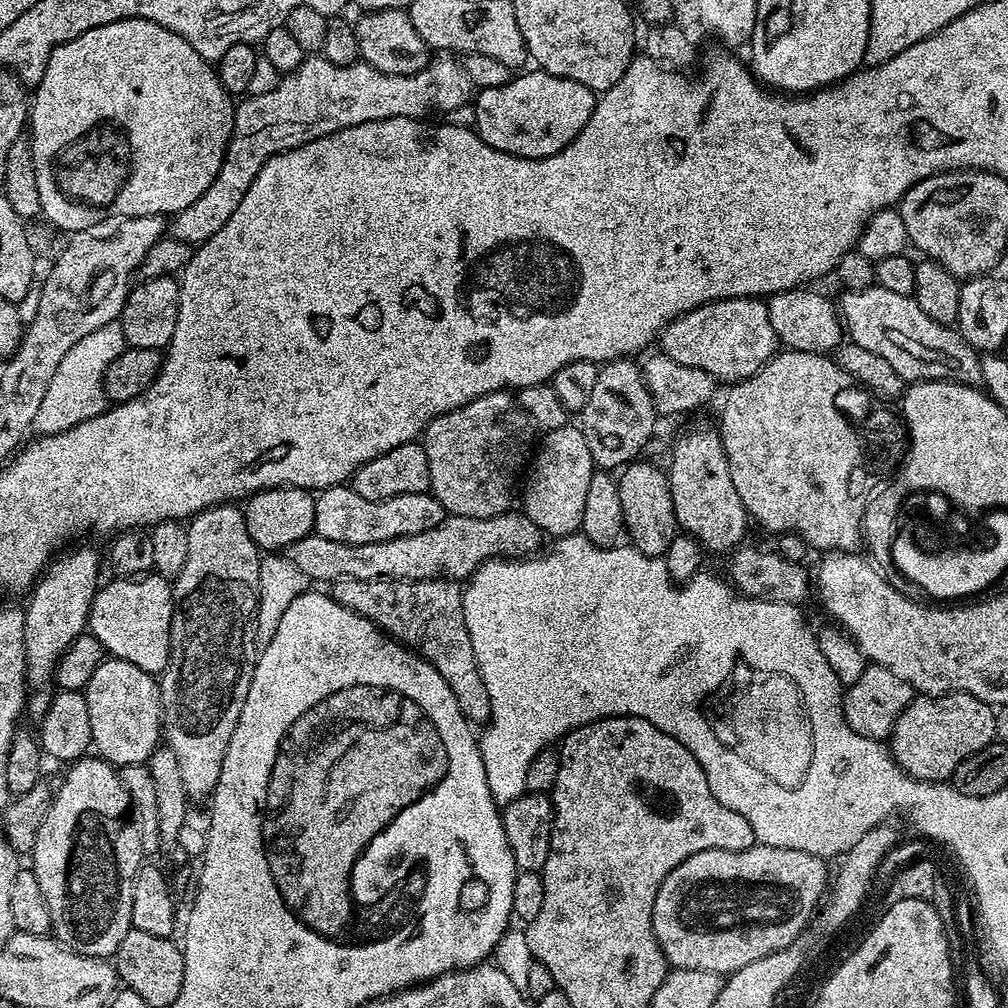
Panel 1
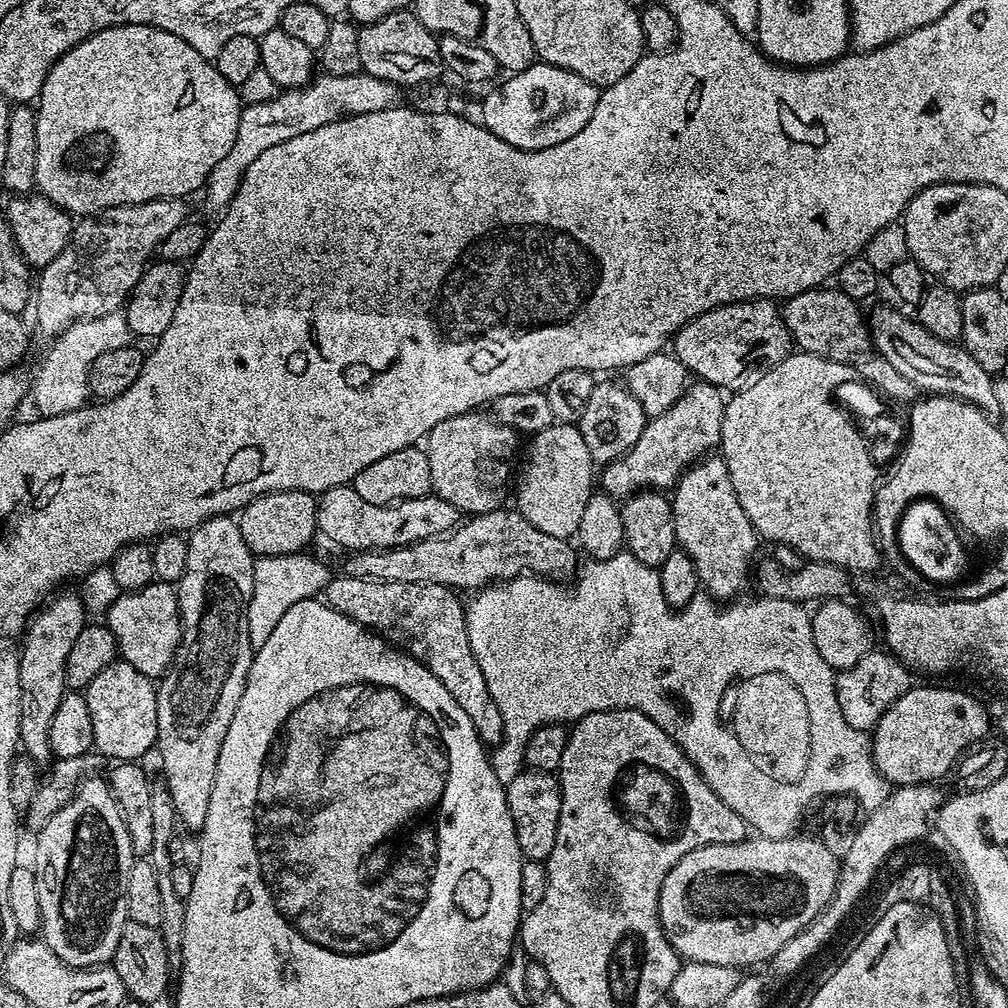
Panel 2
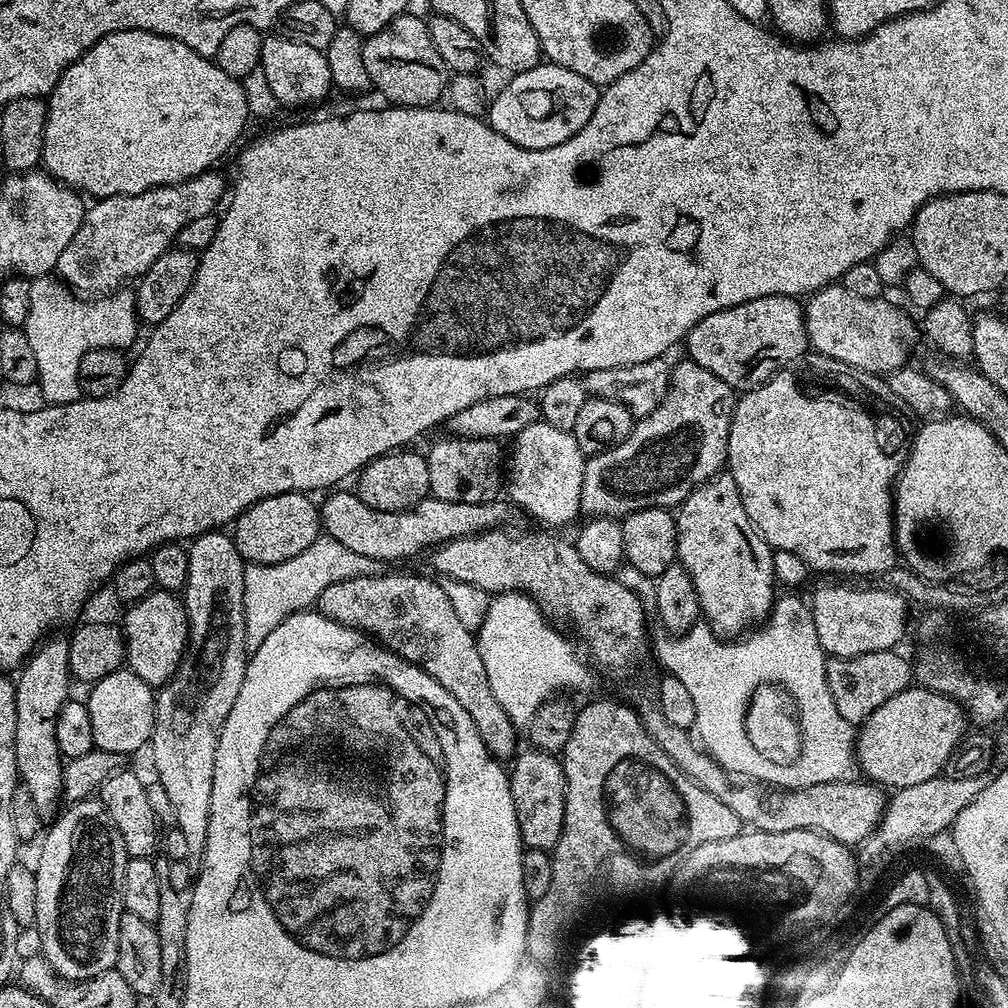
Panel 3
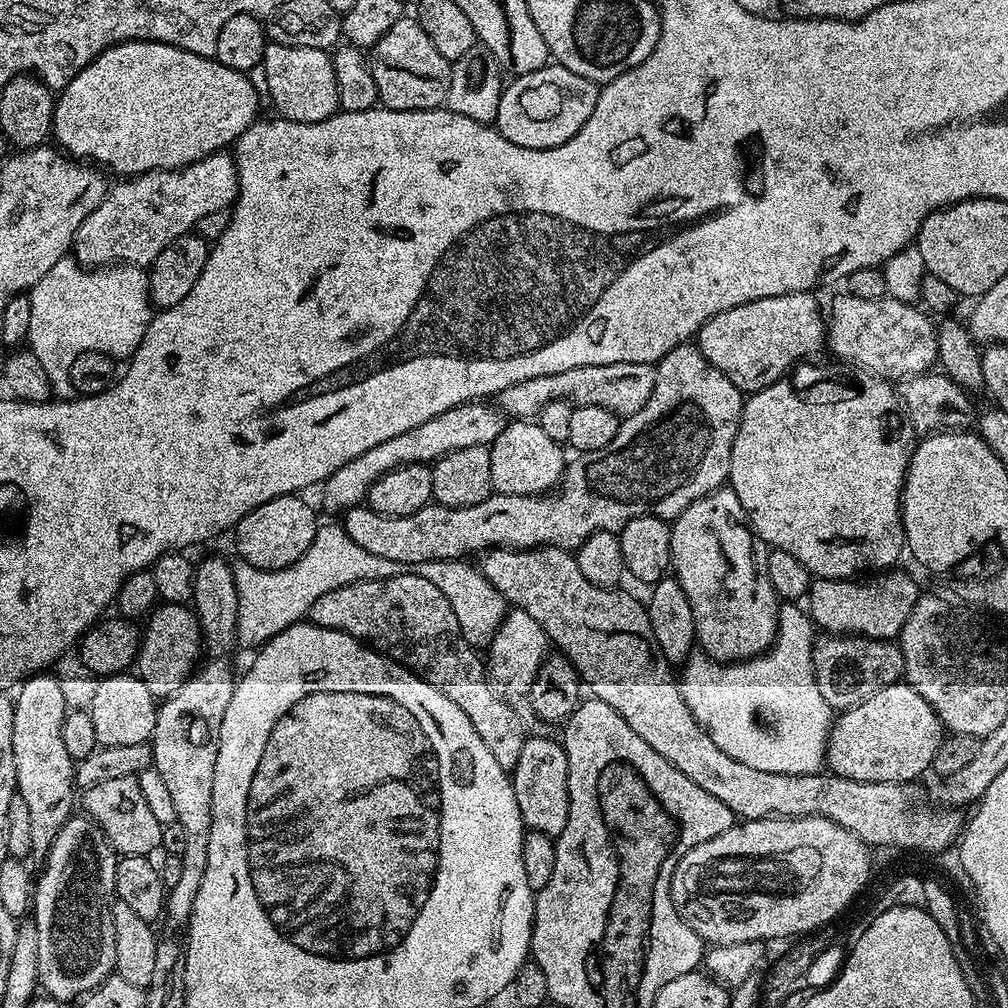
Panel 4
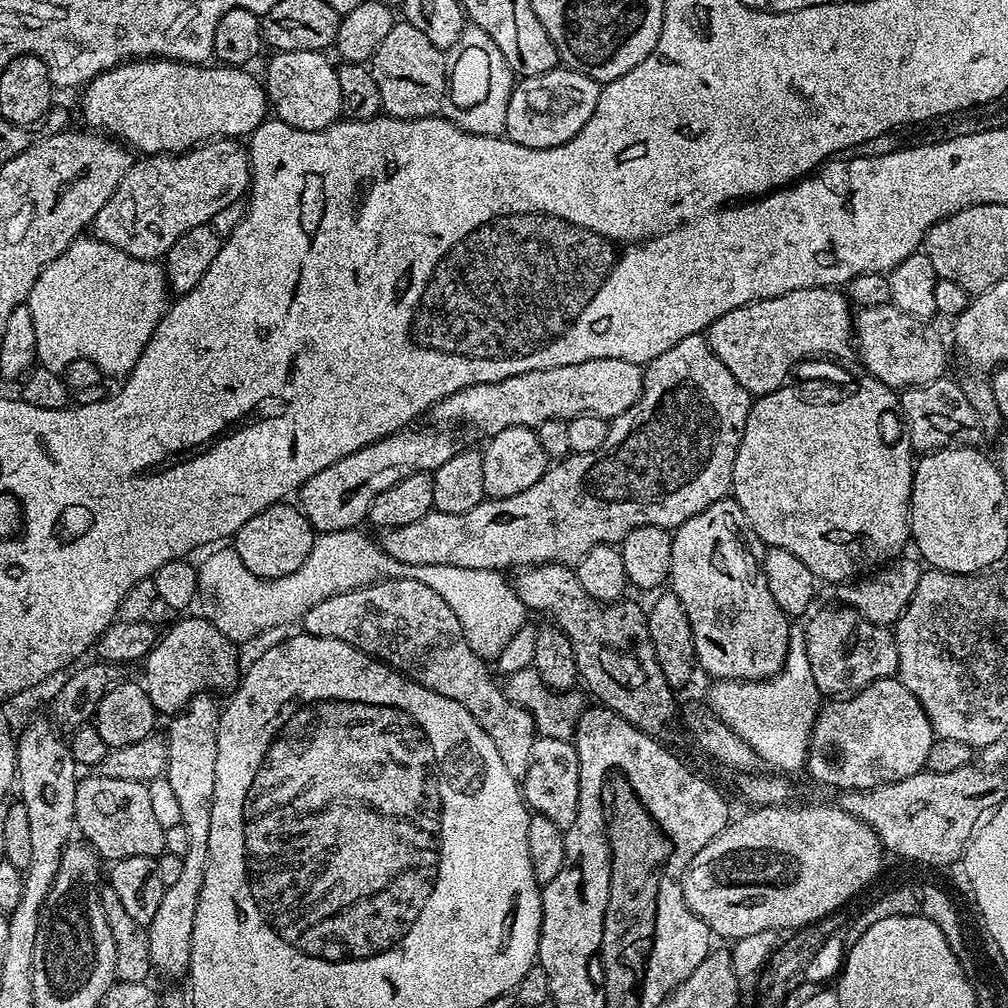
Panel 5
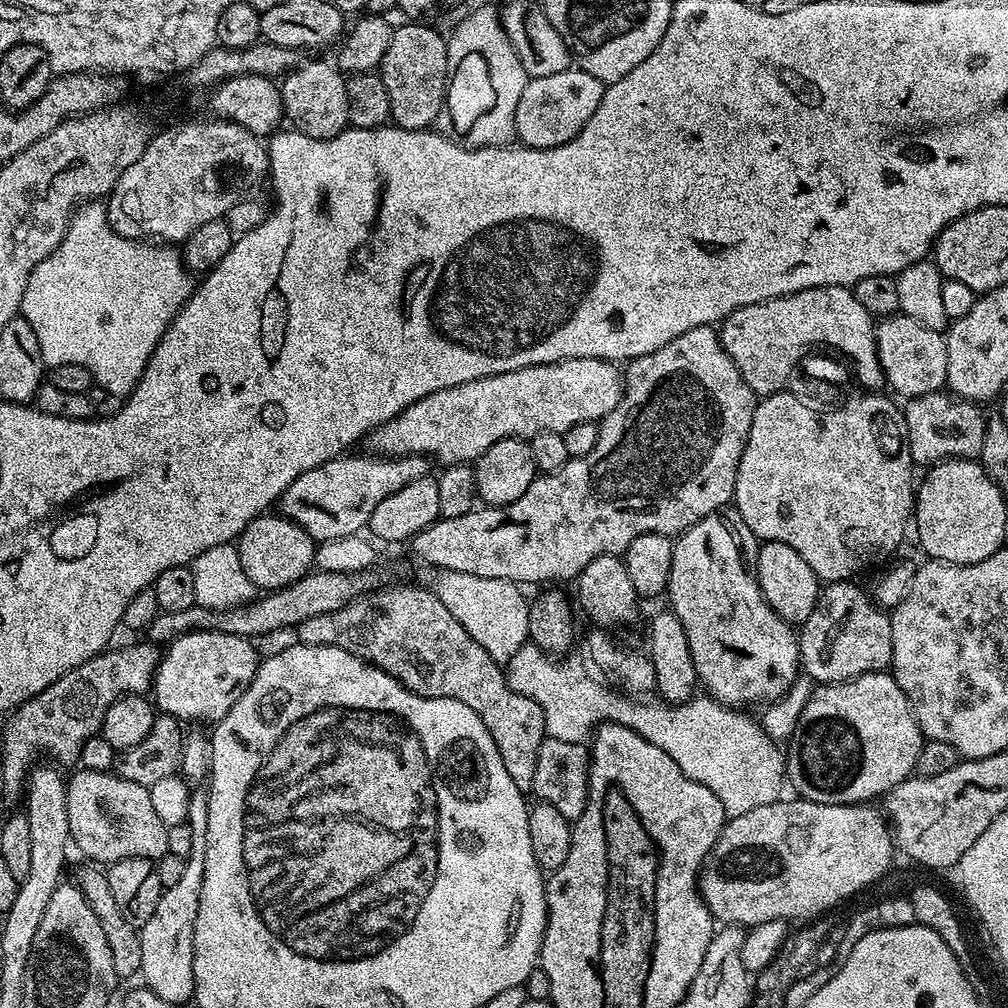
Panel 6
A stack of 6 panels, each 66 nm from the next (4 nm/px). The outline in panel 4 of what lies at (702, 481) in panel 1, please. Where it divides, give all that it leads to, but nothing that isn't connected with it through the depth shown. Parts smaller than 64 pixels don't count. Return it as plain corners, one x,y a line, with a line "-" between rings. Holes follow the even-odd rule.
731,486
717,488
686,508
670,524
671,571
674,579
686,590
690,608
694,610
696,639
705,656
717,662
743,662
749,658
763,656
776,643
776,632
780,629
782,601
770,582
768,569
769,547
752,531
752,523
738,502

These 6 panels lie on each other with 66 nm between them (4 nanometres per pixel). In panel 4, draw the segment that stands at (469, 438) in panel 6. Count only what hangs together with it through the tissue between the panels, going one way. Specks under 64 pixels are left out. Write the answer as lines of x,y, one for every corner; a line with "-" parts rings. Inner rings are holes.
614,362
606,366
578,366
562,374
532,378
502,390
498,397
498,407
505,417
532,420
539,417
540,411
550,402
566,400
576,406
602,406
623,418
638,414
638,410
650,402
655,382
656,370
651,364

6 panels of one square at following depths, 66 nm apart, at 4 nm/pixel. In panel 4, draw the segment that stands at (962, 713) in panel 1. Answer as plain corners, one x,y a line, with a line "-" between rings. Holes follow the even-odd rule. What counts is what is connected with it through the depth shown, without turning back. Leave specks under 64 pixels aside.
906,682
891,684
878,694
874,694
866,702
862,702
849,712
841,712
835,717
832,730
828,734
826,764
835,775
845,776
858,782
890,782
891,784
912,784
925,771
931,769
934,756
938,754
943,743
946,729
943,721
922,698

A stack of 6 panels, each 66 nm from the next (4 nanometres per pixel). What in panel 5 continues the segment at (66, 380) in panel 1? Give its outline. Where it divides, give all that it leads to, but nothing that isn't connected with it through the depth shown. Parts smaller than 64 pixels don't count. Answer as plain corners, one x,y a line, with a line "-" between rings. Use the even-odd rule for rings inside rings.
76,239
61,256
45,266
38,282
34,282
34,290
30,290
27,305
30,318
34,318
36,358
43,367
60,374
67,364
81,356
98,365
105,377
124,378
138,362
146,342
150,342
158,322
168,310
168,278
157,261
134,258
103,239
84,239

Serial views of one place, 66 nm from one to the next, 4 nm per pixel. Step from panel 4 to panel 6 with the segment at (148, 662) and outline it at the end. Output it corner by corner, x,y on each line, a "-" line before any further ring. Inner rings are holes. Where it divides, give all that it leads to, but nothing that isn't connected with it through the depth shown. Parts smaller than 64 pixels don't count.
187,632
163,649
154,677
154,704
161,713
187,720
221,720
242,698
258,667
251,639
225,632

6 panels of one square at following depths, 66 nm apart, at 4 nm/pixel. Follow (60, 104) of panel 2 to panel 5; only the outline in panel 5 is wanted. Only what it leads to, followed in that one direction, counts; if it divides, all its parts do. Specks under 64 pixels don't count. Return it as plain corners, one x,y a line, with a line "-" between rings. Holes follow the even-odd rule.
137,58
121,62
107,72
99,72
82,88
84,120
88,123
85,125
89,129
119,138
129,149
137,153
140,151
144,156
183,154
201,142
211,142
217,138
251,137
252,131
264,123
270,112
265,85
240,66
208,67
212,66
185,64
183,60

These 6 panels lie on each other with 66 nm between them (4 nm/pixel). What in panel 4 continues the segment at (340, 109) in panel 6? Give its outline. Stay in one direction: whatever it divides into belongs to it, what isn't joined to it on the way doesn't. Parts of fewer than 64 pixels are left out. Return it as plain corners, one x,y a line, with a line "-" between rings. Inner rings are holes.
270,42
265,45
263,60
271,105
283,119
309,124
336,114
339,109
337,79
331,55
325,49

